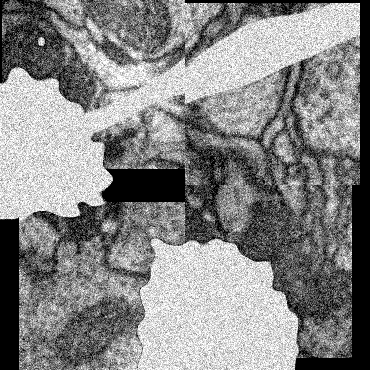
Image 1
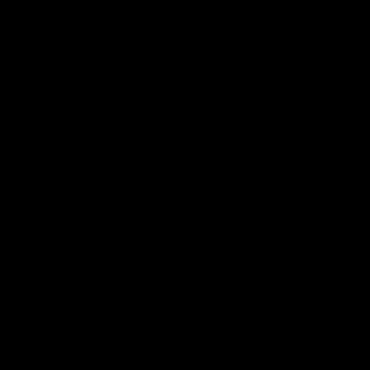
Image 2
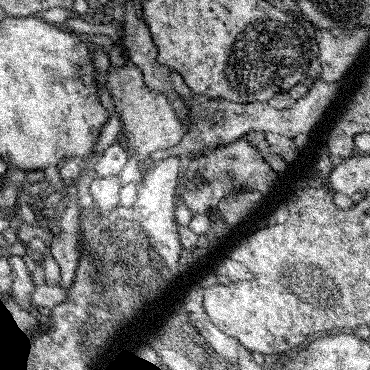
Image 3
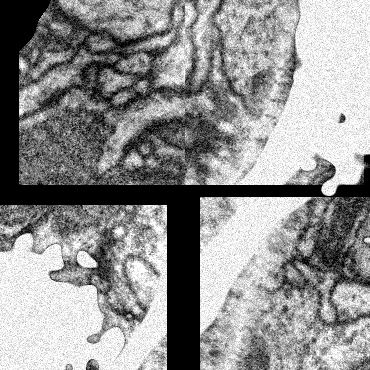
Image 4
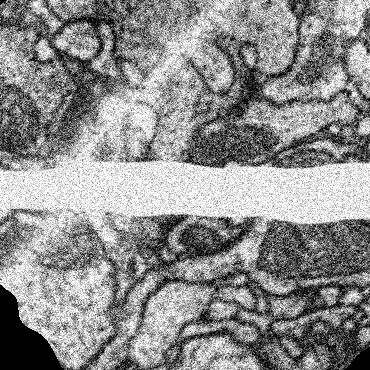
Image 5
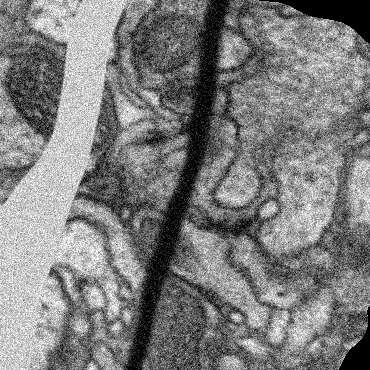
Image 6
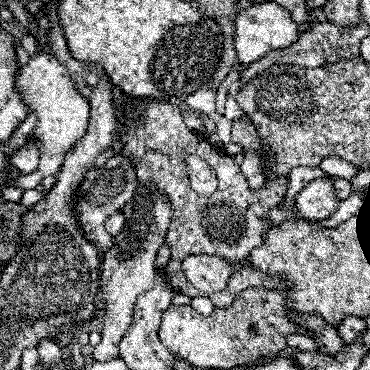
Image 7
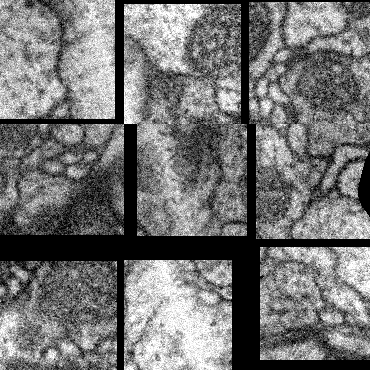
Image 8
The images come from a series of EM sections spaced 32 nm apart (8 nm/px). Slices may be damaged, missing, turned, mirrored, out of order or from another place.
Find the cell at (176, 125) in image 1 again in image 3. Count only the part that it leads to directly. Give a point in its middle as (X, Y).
(207, 178)

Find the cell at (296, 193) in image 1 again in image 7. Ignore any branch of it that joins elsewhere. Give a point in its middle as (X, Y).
(62, 113)

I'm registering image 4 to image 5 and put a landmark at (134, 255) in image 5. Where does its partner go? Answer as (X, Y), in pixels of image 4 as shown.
(217, 110)

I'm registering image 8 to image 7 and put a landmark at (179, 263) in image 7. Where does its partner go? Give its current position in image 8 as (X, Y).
(217, 229)

